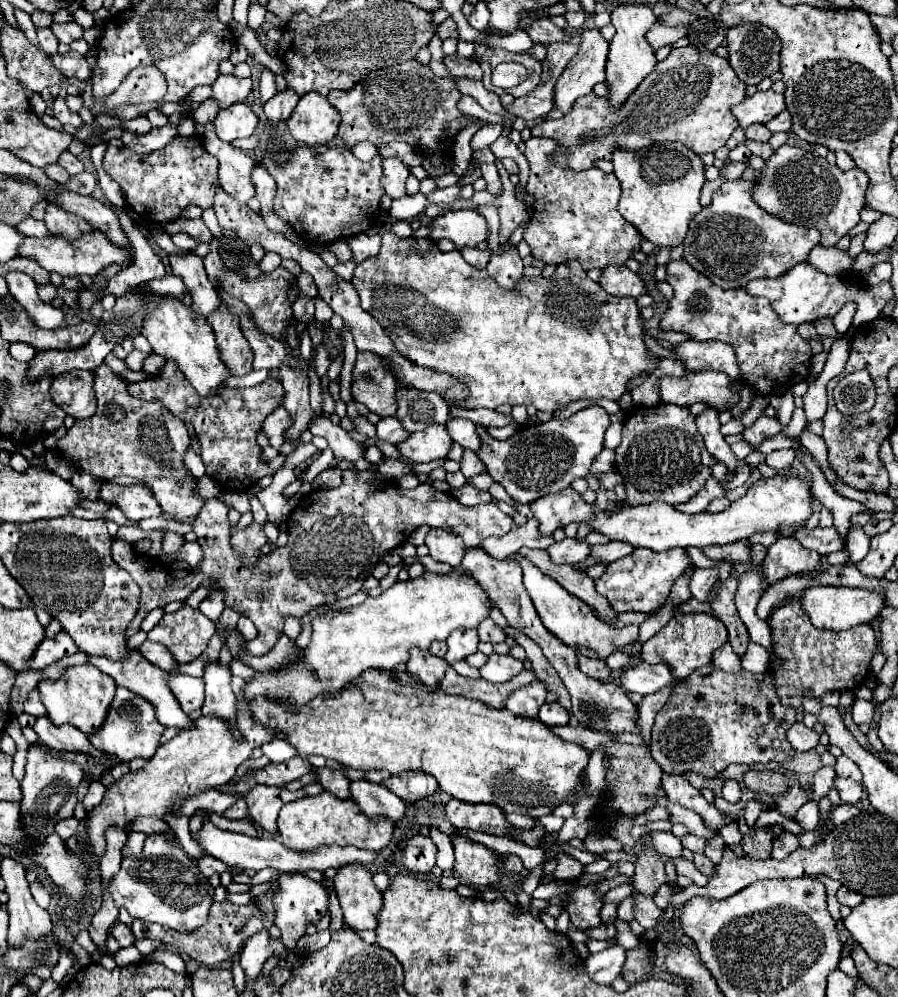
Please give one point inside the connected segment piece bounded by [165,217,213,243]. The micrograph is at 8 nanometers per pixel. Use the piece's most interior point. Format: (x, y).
(196, 228)

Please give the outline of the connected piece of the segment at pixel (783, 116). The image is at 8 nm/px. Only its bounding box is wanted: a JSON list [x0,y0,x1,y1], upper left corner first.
[767,111,791,133]

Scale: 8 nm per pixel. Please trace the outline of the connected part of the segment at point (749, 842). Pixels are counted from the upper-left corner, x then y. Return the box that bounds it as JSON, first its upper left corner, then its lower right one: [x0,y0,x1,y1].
[743,829,771,859]

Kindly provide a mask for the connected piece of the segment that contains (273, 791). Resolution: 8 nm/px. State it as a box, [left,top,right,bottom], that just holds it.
[245,785,305,833]

